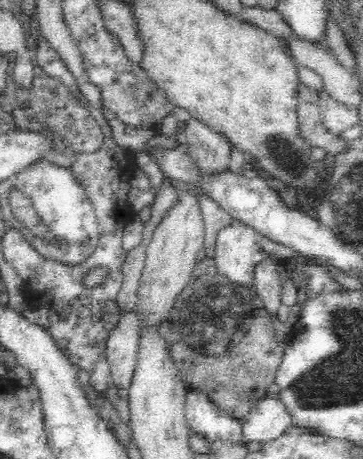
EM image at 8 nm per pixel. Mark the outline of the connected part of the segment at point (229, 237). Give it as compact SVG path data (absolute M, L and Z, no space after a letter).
M233 221L233 225L221 229L216 239L216 253L214 261L216 262L216 268L219 273L222 273L229 281L238 283L248 287L250 290L255 288L255 267L265 259L266 256L274 256L277 260L289 260L290 258L303 259L304 256L297 251L291 249L291 247L285 247L280 243L271 241L263 234L257 233L252 227L239 222Z

